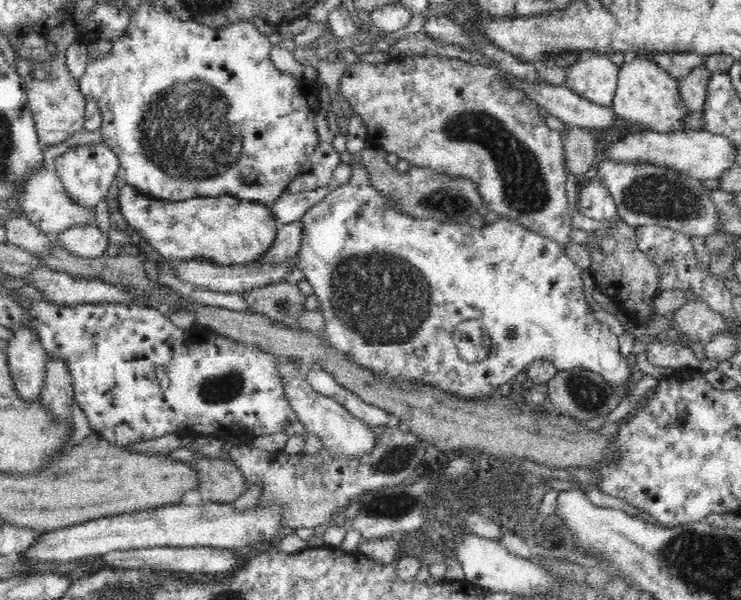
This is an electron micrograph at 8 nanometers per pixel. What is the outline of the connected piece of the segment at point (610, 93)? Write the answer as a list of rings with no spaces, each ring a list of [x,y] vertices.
[[[590,54],[583,58],[578,58],[574,64],[568,66],[565,86],[572,89],[574,93],[578,93],[578,95],[598,103],[598,105],[612,107],[614,94],[616,94],[618,72],[620,72],[620,66],[610,61],[609,55]]]

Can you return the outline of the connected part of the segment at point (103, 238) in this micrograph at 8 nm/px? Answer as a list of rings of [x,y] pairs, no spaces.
[[[95,223],[78,225],[52,237],[71,253],[85,257],[102,256],[110,246],[108,233],[100,231]]]

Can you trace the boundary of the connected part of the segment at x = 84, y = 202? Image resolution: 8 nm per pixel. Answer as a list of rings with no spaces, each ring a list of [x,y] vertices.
[[[106,144],[77,146],[55,158],[54,170],[61,178],[70,199],[84,209],[96,209],[109,195],[110,184],[120,169],[119,156]]]

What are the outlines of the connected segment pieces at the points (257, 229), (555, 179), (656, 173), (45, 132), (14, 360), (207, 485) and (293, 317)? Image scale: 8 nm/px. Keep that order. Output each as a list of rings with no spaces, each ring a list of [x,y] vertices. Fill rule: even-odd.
[[[135,186],[121,187],[120,212],[125,220],[165,259],[194,259],[214,265],[252,265],[276,240],[278,226],[271,206],[227,195],[188,201],[160,201],[146,197]]]
[[[416,54],[403,59],[392,58],[387,63],[352,63],[345,70],[340,80],[340,93],[346,97],[354,113],[360,116],[367,128],[367,145],[378,147],[385,153],[397,154],[399,159],[408,161],[416,167],[424,167],[434,170],[436,173],[443,173],[452,177],[470,178],[478,184],[478,192],[482,196],[483,205],[488,209],[498,213],[500,218],[508,218],[534,231],[556,241],[565,248],[571,240],[570,231],[572,226],[571,212],[567,200],[566,192],[566,172],[565,172],[565,151],[561,133],[551,130],[545,118],[540,116],[540,104],[528,97],[528,94],[516,87],[506,85],[504,72],[497,67],[480,65],[480,63],[470,63],[458,58],[450,58],[444,55],[422,55]]]
[[[603,160],[591,175],[608,187],[617,207],[619,222],[634,228],[657,224],[691,238],[706,238],[710,234],[720,232],[720,212],[712,201],[710,189],[698,178],[666,166],[653,166],[644,162],[625,164],[614,160]]]
[[[70,38],[64,40],[64,44],[60,44],[54,68],[50,68],[49,61],[37,63],[16,58],[15,69],[25,81],[28,108],[32,111],[41,146],[50,147],[65,142],[75,132],[82,130],[84,124],[85,104],[88,100],[82,94],[78,80],[72,77],[64,64],[64,50],[68,44],[70,44]]]
[[[26,325],[12,330],[6,353],[14,388],[24,401],[36,401],[40,398],[48,356],[36,331]]]
[[[202,456],[186,463],[198,473],[198,491],[206,502],[232,503],[247,491],[242,471],[230,460]]]
[[[284,280],[242,293],[242,298],[250,304],[253,312],[298,330],[304,329],[298,324],[297,316],[305,309],[306,297],[297,285]]]

